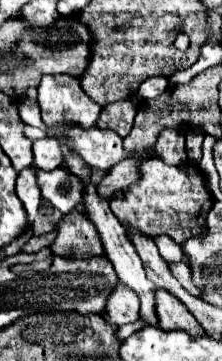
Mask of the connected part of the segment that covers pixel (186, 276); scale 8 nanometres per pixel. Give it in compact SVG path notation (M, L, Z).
M179 262L179 264L171 264L171 270L173 270L173 276L181 282L181 286L193 294L195 298L201 298L201 290L193 284L193 270L189 270L189 262Z

